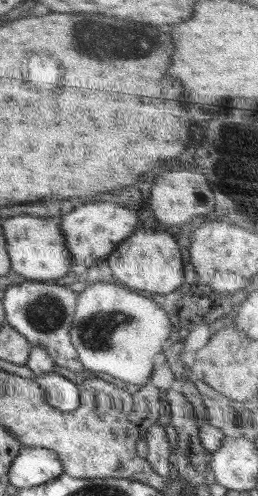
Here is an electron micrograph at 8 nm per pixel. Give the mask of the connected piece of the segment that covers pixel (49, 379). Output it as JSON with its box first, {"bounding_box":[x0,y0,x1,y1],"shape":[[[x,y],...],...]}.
{"bounding_box":[35,373,83,412],"shape":[[[58,373],[42,374],[35,379],[44,390],[45,402],[57,410],[71,412],[83,401],[80,398],[79,385]]]}

